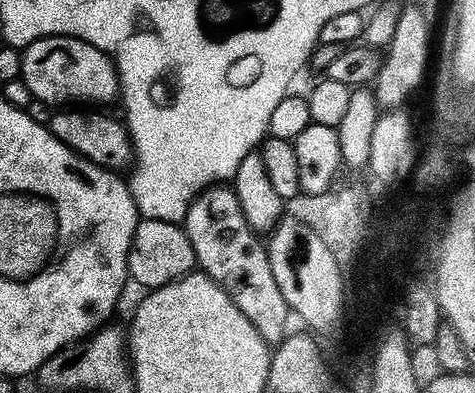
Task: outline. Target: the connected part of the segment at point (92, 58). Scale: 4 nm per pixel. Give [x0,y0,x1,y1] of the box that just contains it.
[21,34,119,108]

